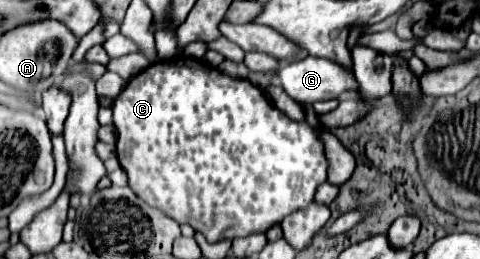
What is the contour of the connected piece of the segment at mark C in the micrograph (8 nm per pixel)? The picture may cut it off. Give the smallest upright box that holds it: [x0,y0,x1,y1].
[111,55,329,243]

